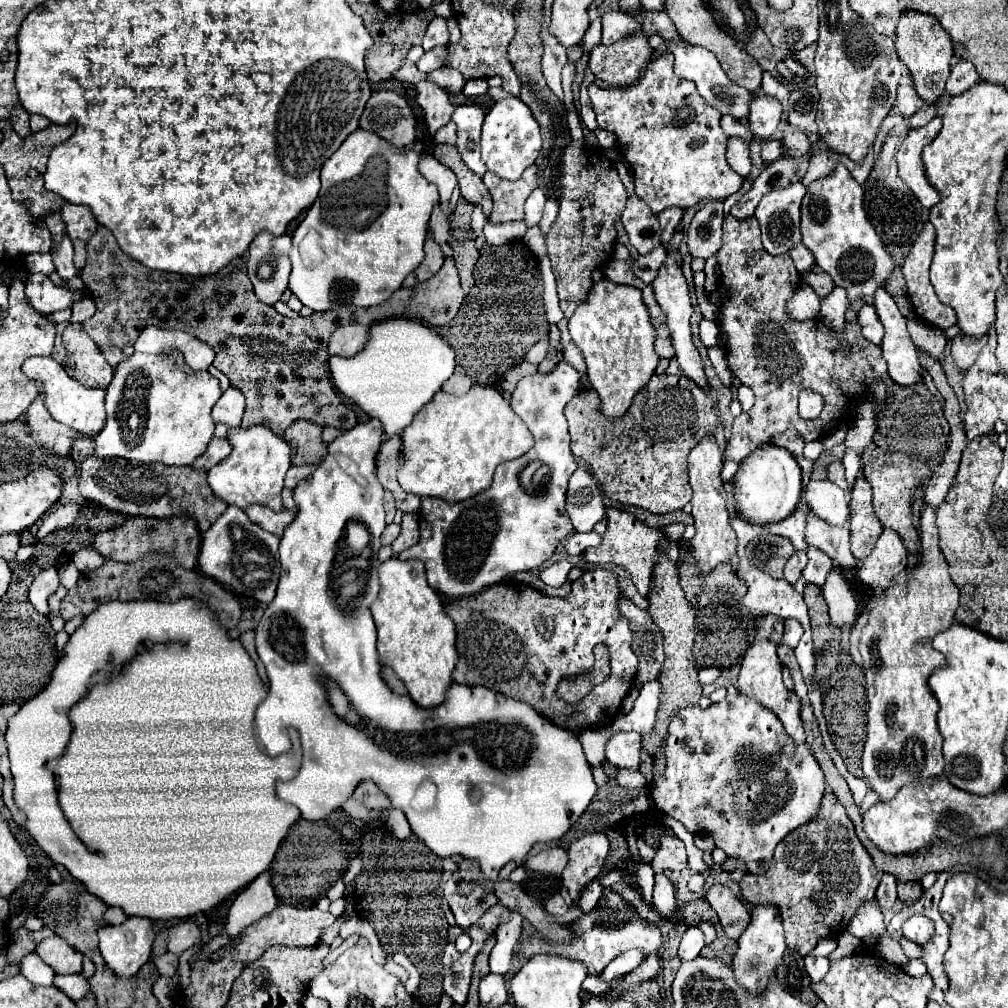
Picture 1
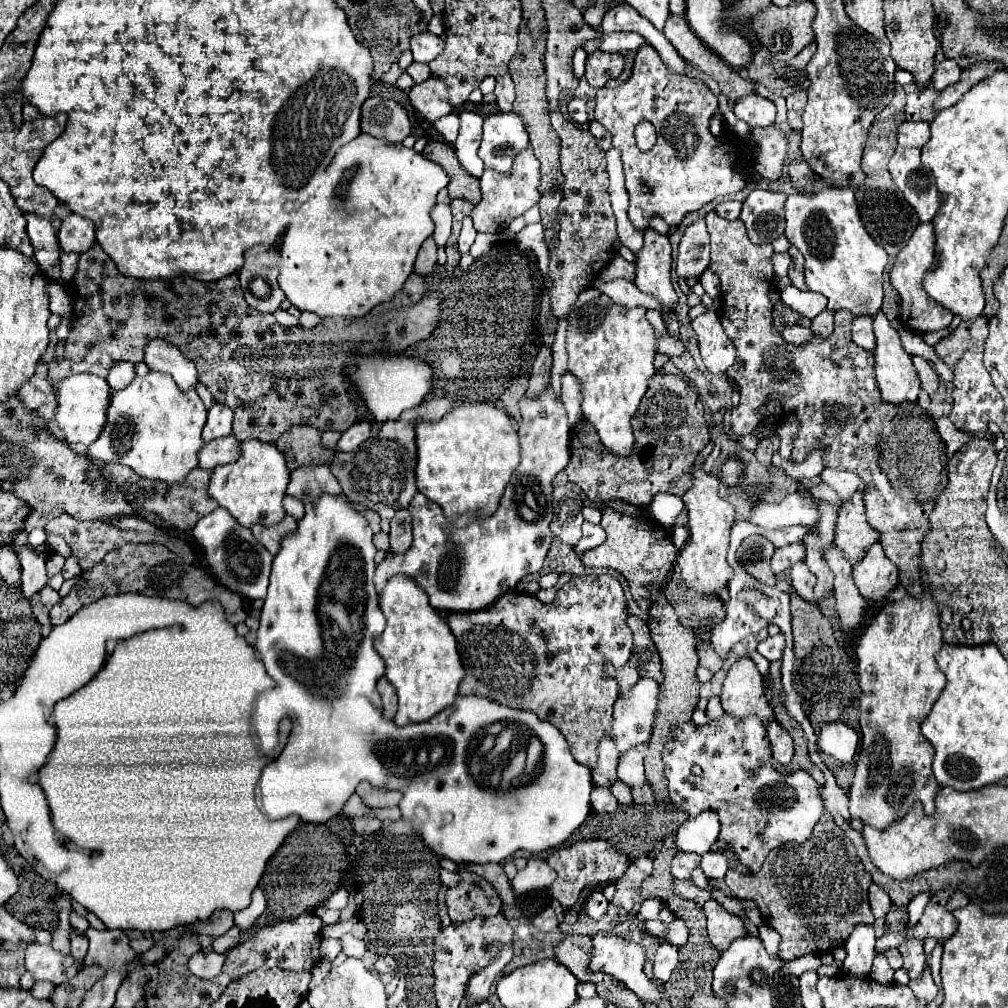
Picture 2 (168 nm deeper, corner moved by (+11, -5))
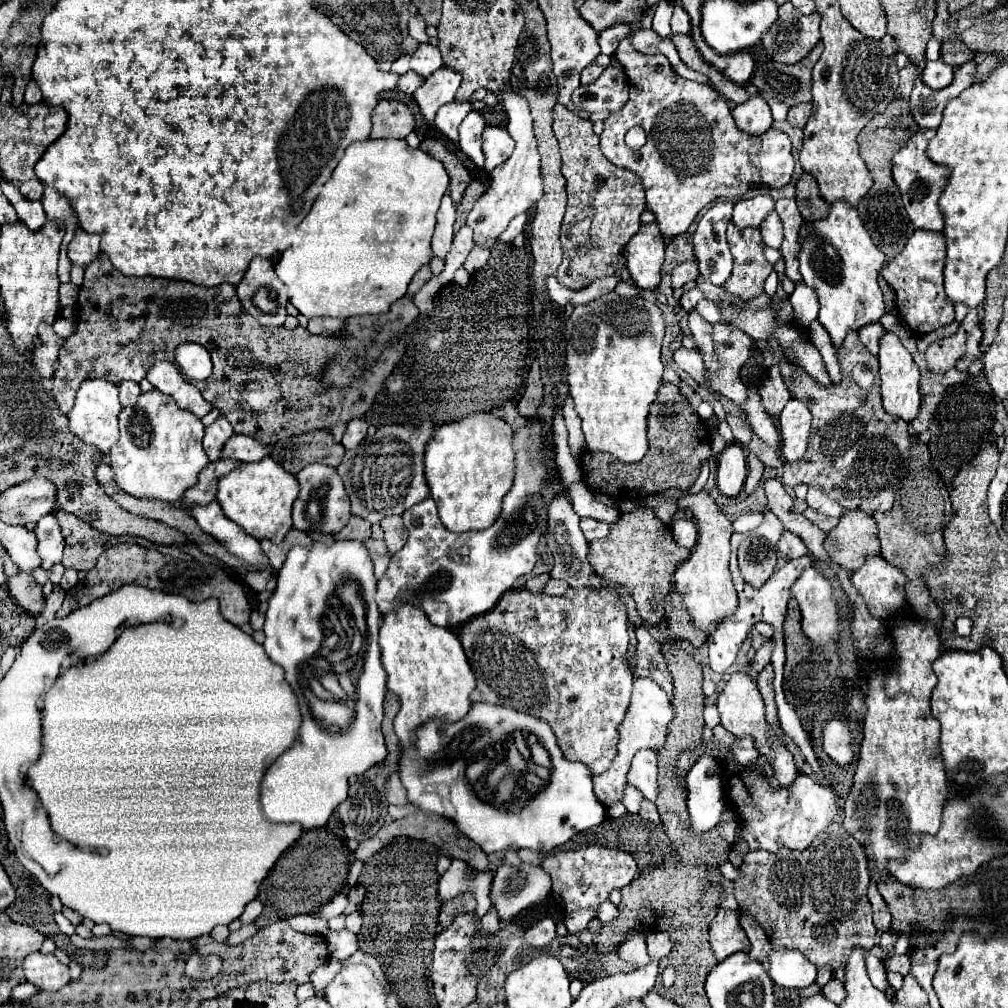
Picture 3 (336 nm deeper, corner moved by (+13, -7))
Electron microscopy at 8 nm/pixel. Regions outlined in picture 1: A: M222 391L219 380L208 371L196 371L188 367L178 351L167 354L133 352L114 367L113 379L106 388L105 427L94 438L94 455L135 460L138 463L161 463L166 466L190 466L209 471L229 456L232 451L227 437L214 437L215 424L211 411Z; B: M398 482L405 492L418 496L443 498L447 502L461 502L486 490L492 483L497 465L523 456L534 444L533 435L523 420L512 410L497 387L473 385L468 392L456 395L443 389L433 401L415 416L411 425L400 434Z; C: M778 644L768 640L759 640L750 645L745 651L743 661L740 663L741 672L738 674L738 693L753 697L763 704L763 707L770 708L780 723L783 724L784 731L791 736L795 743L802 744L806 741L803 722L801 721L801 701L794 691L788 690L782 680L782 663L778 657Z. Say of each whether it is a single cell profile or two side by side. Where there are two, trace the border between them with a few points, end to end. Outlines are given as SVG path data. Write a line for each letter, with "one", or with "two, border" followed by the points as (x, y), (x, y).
A: two, border (213, 436), (206, 445), (204, 452), (190, 465)
B: one
C: one

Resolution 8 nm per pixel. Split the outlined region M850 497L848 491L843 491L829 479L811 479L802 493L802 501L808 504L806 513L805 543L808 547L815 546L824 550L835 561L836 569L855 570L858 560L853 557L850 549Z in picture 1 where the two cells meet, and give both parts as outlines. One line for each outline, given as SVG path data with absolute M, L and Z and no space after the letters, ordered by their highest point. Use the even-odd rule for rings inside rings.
M811 479L809 485L806 486L805 491L802 493L802 501L806 501L808 504L807 510L810 510L813 515L827 522L827 524L838 527L848 526L850 497L850 492L843 491L842 488L839 488L839 486L829 479Z
M805 510L807 525L805 527L805 543L824 550L835 561L836 569L855 570L858 560L850 549L849 526L831 526L827 522Z

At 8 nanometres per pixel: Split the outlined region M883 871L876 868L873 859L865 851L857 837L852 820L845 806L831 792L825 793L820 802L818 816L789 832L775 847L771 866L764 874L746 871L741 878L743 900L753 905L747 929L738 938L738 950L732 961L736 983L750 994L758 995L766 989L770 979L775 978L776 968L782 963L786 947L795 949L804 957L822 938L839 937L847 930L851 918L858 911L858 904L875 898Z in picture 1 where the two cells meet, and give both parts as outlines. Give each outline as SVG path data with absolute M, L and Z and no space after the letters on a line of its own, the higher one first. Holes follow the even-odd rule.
M828 791L818 816L793 829L775 847L768 870L760 875L746 871L738 883L743 900L779 907L786 947L804 957L822 938L837 938L847 930L858 904L875 898L883 875L857 837L845 806Z
M754 904L747 929L738 938L738 950L732 961L736 983L750 994L758 995L766 989L770 979L775 978L776 968L782 963L786 951L783 919L779 907L774 904Z

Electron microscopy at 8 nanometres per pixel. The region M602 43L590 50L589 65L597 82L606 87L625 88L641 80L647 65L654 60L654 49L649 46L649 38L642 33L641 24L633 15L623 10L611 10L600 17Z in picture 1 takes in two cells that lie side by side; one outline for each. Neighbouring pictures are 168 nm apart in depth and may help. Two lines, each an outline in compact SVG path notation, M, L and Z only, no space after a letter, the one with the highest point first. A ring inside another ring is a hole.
M611 10L600 17L602 24L602 43L609 45L623 39L624 36L642 32L641 24L633 15L623 10Z
M638 32L614 44L598 44L590 50L589 65L597 82L606 87L625 88L641 80L647 65L654 60L649 38Z

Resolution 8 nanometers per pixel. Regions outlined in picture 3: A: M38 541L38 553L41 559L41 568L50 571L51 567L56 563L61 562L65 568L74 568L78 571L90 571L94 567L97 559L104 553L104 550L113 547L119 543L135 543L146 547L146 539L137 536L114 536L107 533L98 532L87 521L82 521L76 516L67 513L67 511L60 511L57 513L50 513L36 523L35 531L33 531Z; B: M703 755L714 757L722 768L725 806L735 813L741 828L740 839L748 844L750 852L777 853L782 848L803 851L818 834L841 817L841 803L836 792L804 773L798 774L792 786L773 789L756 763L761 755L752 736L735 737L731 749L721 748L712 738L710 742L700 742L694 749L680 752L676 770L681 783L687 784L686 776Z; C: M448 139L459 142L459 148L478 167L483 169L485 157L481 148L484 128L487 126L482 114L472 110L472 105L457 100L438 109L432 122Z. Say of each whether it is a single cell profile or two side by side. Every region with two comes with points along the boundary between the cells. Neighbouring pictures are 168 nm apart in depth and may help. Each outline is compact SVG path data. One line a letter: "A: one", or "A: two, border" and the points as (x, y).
A: two, border (55, 513), (56, 522), (64, 544), (60, 558), (61, 561)
B: one
C: two, border (471, 110), (465, 115), (458, 127), (459, 141)

